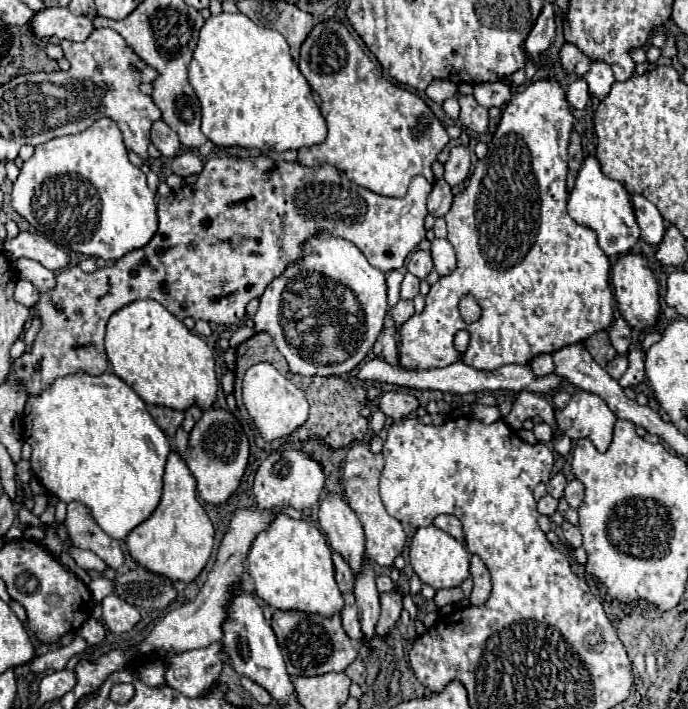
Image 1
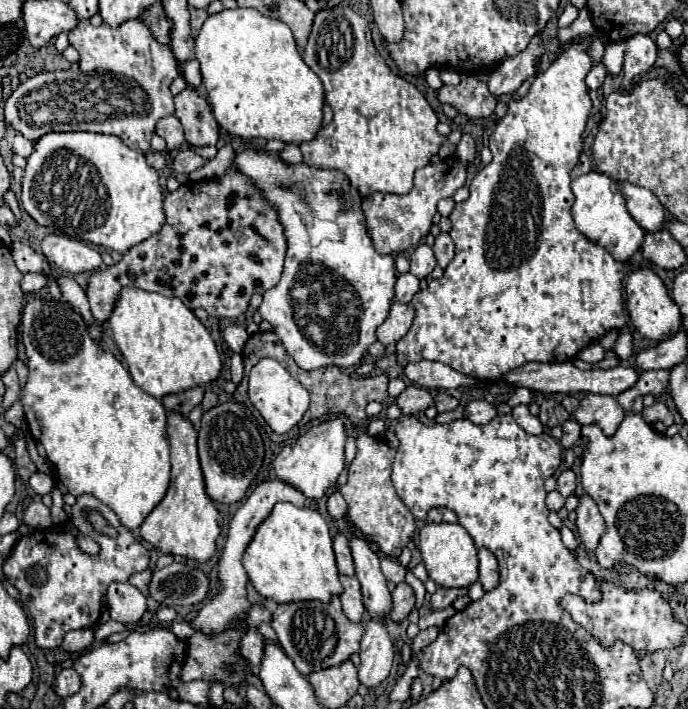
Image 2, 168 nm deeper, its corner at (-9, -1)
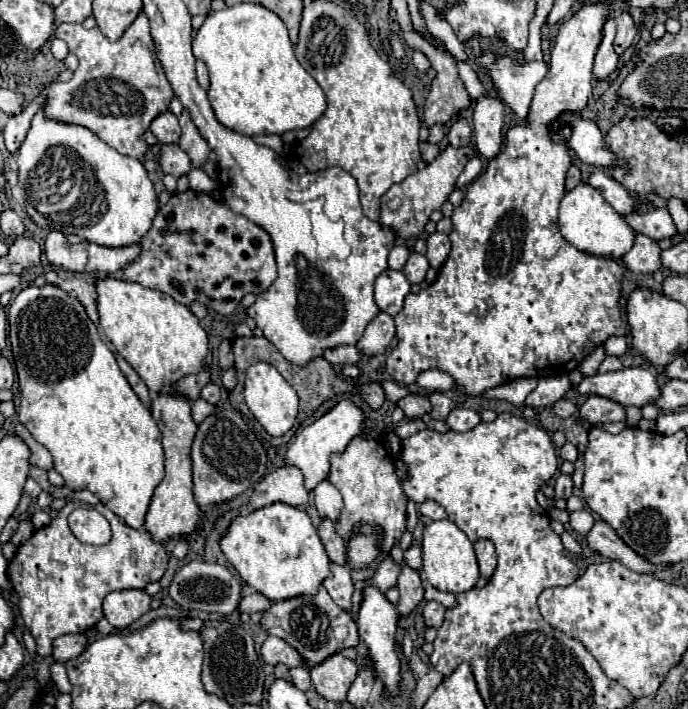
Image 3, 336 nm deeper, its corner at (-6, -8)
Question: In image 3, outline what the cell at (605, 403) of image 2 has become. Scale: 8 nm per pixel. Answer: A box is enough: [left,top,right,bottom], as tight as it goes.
[580,396,626,426]

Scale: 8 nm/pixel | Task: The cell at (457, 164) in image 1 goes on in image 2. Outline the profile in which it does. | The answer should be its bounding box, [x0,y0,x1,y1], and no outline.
[457,133,475,165]

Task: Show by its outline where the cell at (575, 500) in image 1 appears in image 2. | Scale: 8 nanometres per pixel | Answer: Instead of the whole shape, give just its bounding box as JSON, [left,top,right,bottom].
[575,495,607,551]

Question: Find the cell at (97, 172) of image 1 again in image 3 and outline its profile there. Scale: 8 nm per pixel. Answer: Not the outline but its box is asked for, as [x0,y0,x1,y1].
[16,110,158,248]

